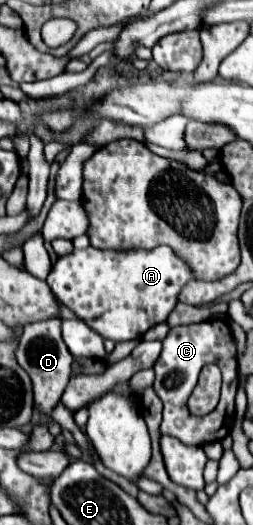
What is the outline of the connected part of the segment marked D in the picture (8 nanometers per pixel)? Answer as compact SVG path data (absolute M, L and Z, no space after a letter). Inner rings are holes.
M45 319L41 323L29 323L23 327L23 335L17 347L17 363L27 371L33 381L35 405L41 413L51 413L55 403L61 399L63 389L71 377L73 355L61 339L61 319Z

